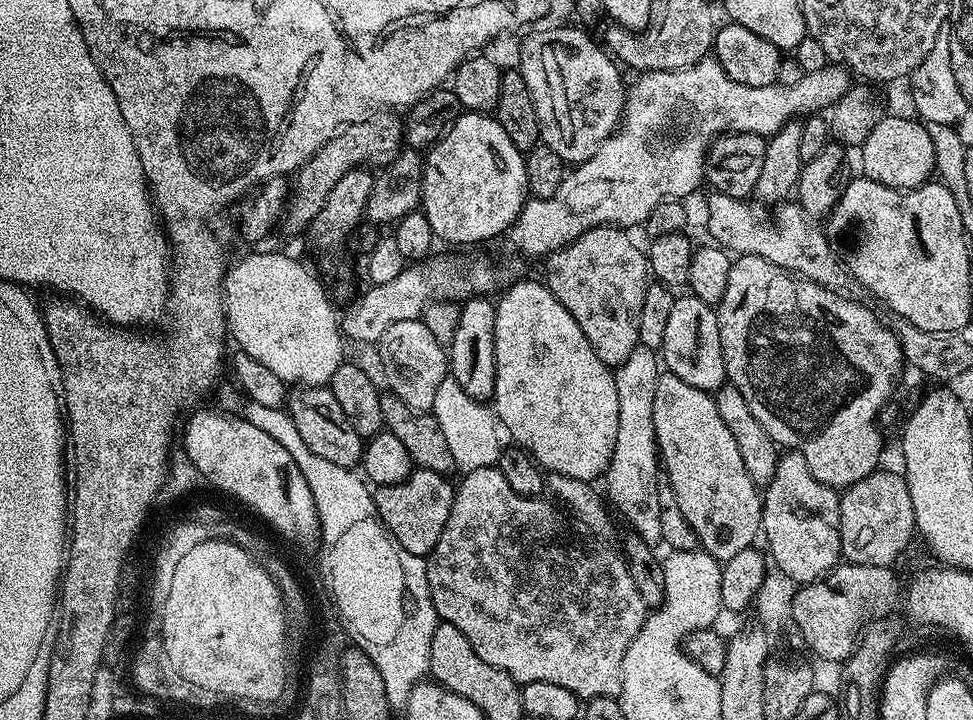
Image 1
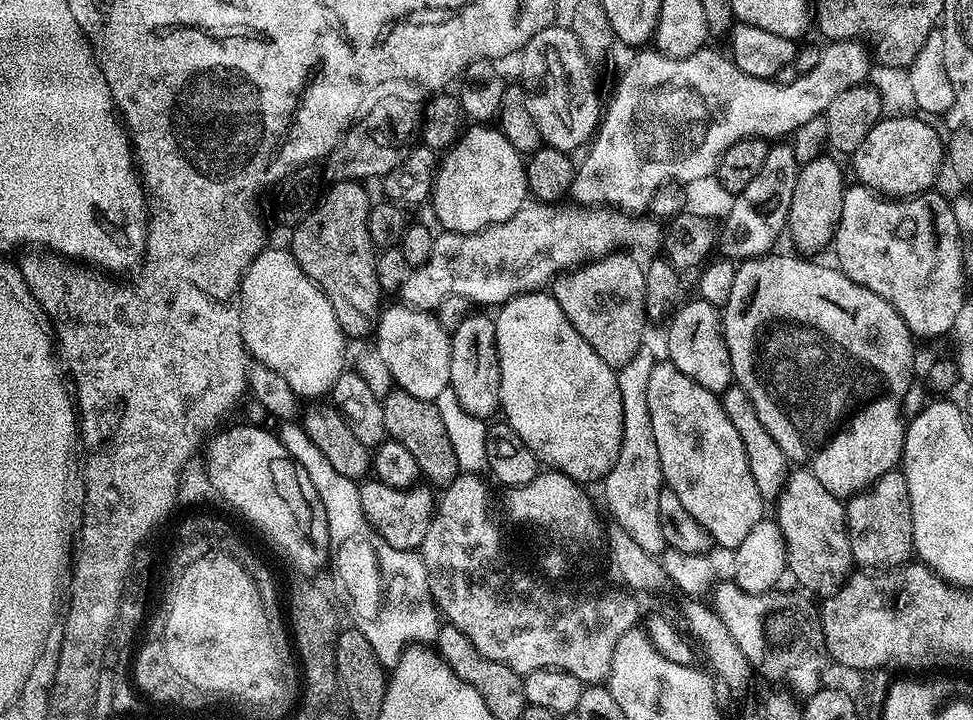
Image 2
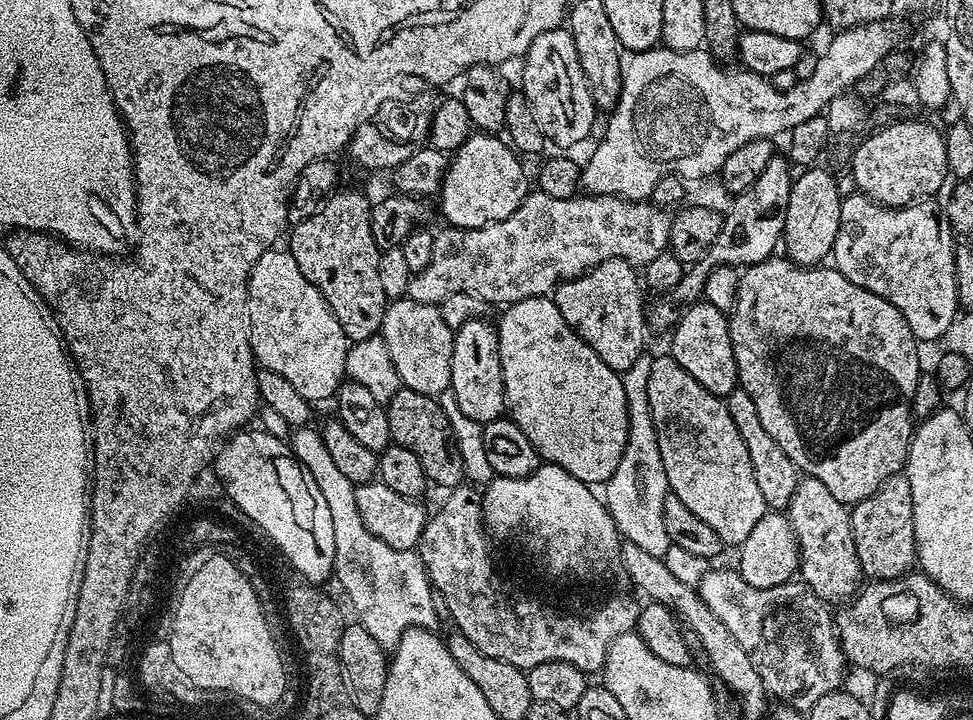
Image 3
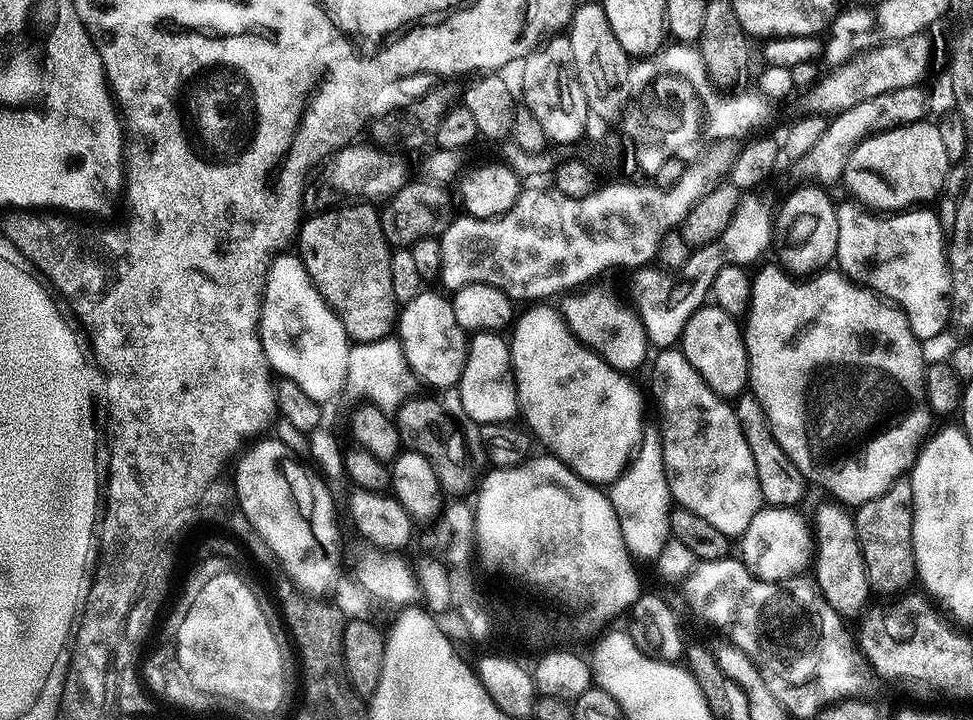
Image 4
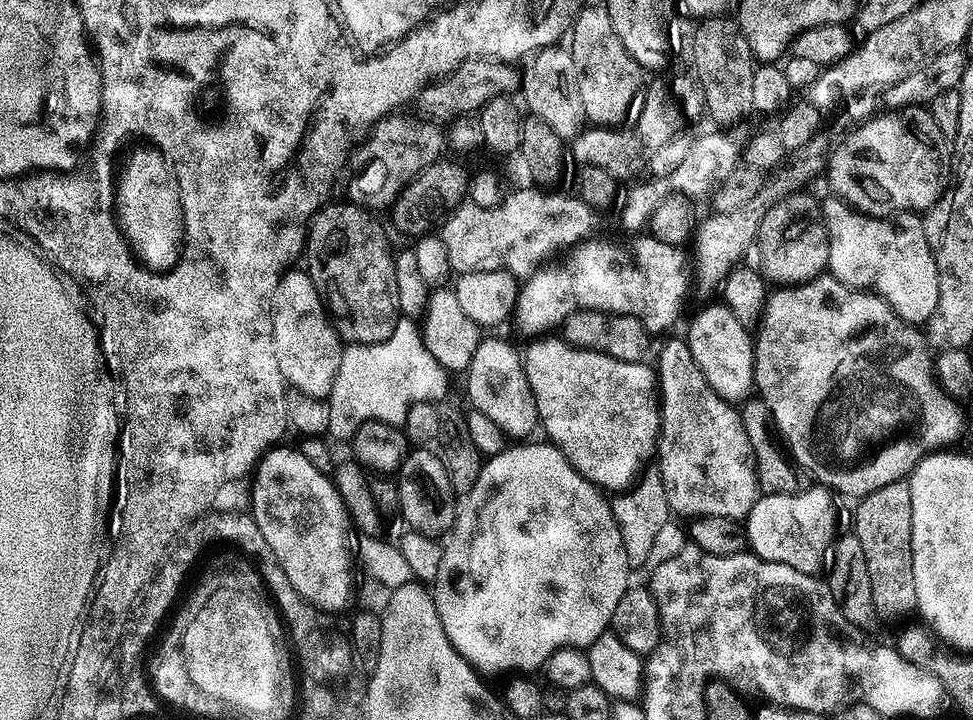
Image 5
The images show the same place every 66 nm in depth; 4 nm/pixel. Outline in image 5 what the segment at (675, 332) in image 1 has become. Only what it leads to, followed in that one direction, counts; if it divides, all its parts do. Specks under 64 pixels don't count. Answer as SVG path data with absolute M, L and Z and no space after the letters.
M723 302L708 304L688 324L686 339L702 378L722 399L736 406L749 399L754 392L754 336L742 322L738 322Z

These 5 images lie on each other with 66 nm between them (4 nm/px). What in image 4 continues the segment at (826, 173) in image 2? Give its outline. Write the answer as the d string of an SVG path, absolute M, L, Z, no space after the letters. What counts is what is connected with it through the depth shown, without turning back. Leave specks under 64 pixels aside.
M796 186L796 189L785 198L780 212L778 208L774 216L774 253L776 252L777 256L775 259L789 273L800 278L827 269L836 258L836 204L824 192L827 191L820 186Z

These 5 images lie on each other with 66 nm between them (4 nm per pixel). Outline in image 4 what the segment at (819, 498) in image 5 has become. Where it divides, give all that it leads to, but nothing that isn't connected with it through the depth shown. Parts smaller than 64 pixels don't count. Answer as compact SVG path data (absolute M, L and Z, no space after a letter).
M761 508L758 514L754 514L750 526L746 526L738 544L739 559L759 580L789 580L792 576L807 573L814 560L813 529L796 508Z

